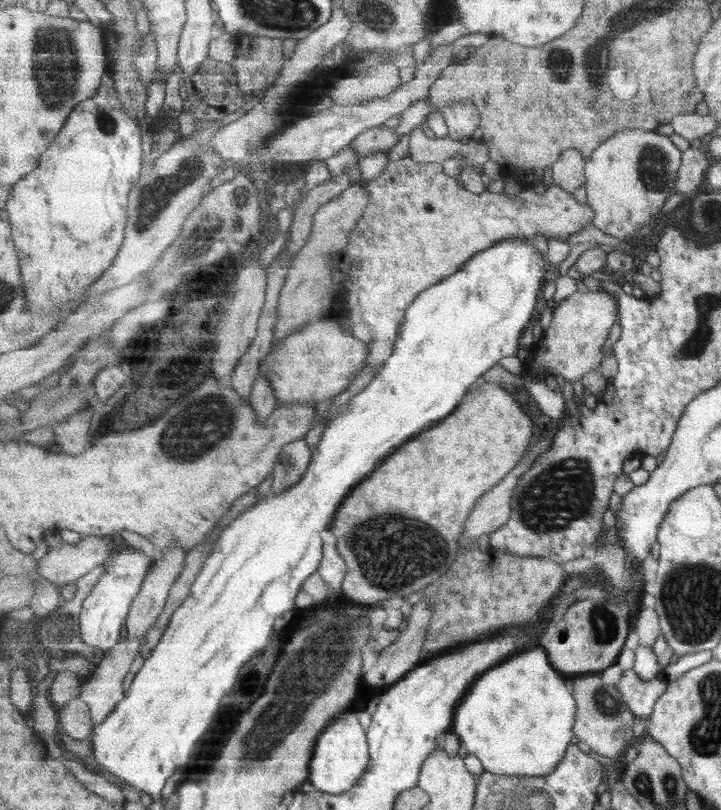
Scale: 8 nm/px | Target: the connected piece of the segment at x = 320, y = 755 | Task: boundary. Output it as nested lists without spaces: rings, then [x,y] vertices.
[[[347,712],[336,718],[323,734],[319,735],[310,764],[310,783],[329,794],[343,794],[357,784],[365,774],[370,761],[367,730],[359,724],[357,712]]]

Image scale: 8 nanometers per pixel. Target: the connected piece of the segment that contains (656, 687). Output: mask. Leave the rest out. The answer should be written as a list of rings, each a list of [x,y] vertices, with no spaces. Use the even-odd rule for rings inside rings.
[[[626,670],[617,688],[636,718],[648,722],[660,696],[668,689],[668,683],[663,676],[655,680],[643,680],[634,670]]]

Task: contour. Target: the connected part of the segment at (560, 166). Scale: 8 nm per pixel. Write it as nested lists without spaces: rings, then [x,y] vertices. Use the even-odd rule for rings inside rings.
[[[577,150],[565,151],[552,166],[552,184],[575,192],[586,183],[586,158]]]

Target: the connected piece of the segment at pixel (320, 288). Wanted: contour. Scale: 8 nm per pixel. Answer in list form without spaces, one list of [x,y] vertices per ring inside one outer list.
[[[360,182],[351,184],[341,196],[320,206],[315,213],[312,235],[309,237],[307,244],[293,259],[281,293],[272,352],[274,351],[274,346],[281,339],[298,332],[307,323],[314,322],[315,318],[322,314],[325,300],[329,296],[334,296],[336,286],[332,277],[330,258],[338,250],[343,250],[348,246],[351,231],[355,229],[358,220],[367,210],[369,203],[370,194],[364,187],[363,182]]]

